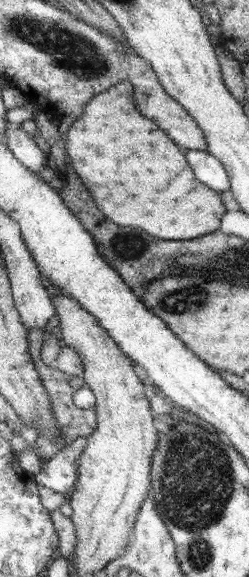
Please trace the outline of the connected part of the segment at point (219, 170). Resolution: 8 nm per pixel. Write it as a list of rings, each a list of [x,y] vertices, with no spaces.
[[[188,150],[186,155],[202,183],[212,186],[219,192],[231,189],[231,177],[223,161],[206,151]]]

